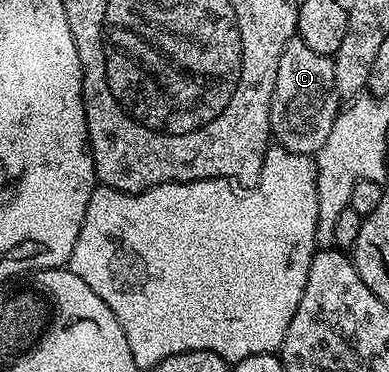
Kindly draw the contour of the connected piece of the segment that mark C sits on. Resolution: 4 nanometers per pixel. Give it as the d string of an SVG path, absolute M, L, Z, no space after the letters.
M297 36L286 43L284 54L280 54L280 66L276 70L276 86L272 90L272 106L270 107L270 134L277 147L287 148L301 156L313 157L324 146L328 134L332 134L332 126L340 111L340 97L334 89L334 62L331 57L316 54Z

